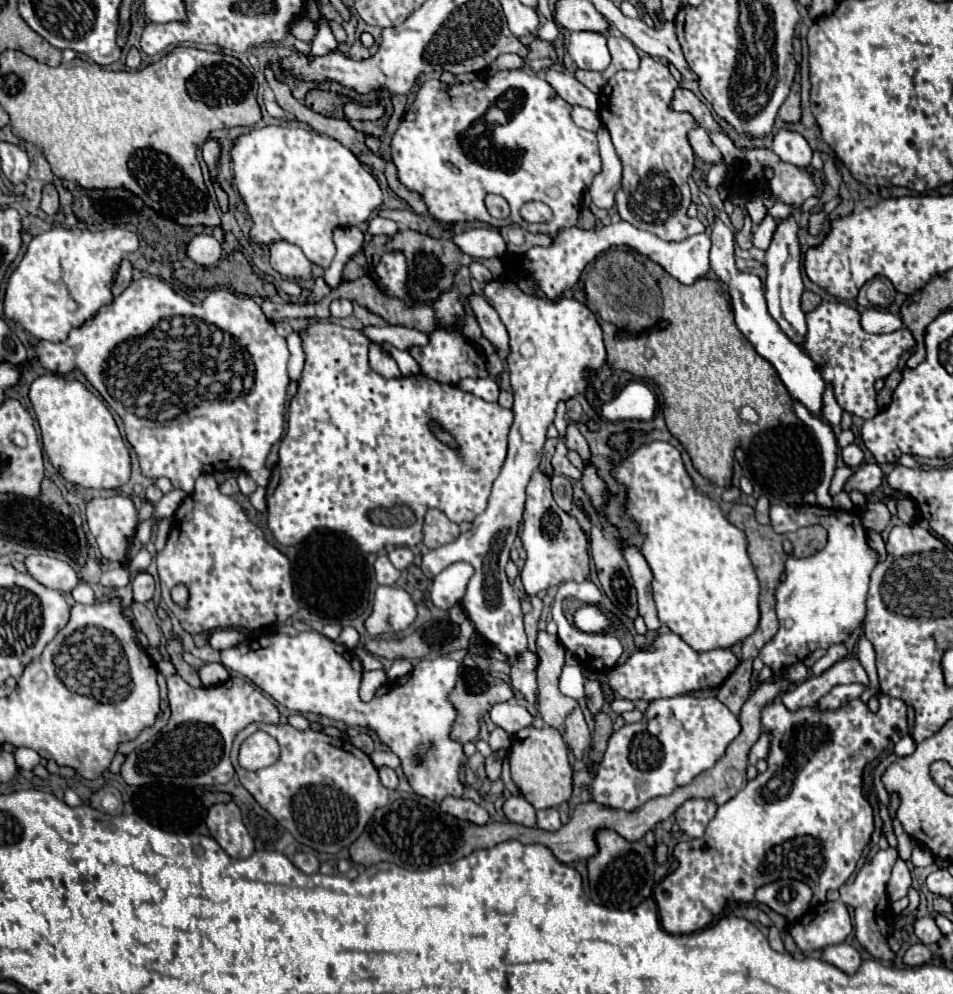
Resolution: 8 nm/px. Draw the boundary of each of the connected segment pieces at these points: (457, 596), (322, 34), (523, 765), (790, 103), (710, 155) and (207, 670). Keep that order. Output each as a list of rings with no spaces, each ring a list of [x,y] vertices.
[[[455,563],[441,571],[429,589],[429,599],[437,609],[449,611],[463,599],[463,591],[467,587],[467,579],[471,577],[469,563]]]
[[[323,17],[323,19],[319,19],[319,31],[311,41],[311,51],[307,53],[307,59],[313,61],[313,59],[317,59],[321,55],[327,55],[335,49],[337,49],[337,41],[335,41],[335,37],[333,37],[329,25],[327,25],[327,19]]]
[[[553,727],[545,729],[521,729],[513,735],[509,747],[509,763],[511,763],[511,779],[519,787],[521,795],[527,797],[535,809],[557,807],[563,801],[569,801],[573,789],[573,769],[569,765],[569,751],[559,731]]]
[[[791,93],[783,107],[779,109],[779,117],[785,121],[785,123],[797,123],[801,119],[801,105],[799,105],[799,95],[797,93]]]
[[[695,127],[689,131],[689,143],[691,143],[695,155],[707,163],[719,163],[723,159],[721,151],[713,145],[713,141],[709,139],[709,135],[703,127]]]
[[[209,663],[199,669],[199,677],[203,679],[203,683],[209,683],[211,687],[215,687],[229,679],[229,671],[221,663]]]

